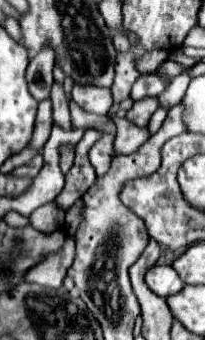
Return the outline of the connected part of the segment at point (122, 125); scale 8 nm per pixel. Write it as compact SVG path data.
M114 117L112 119L116 125L116 143L114 143L114 155L128 155L134 153L150 135L148 129L136 127L132 121L128 121L126 117Z

